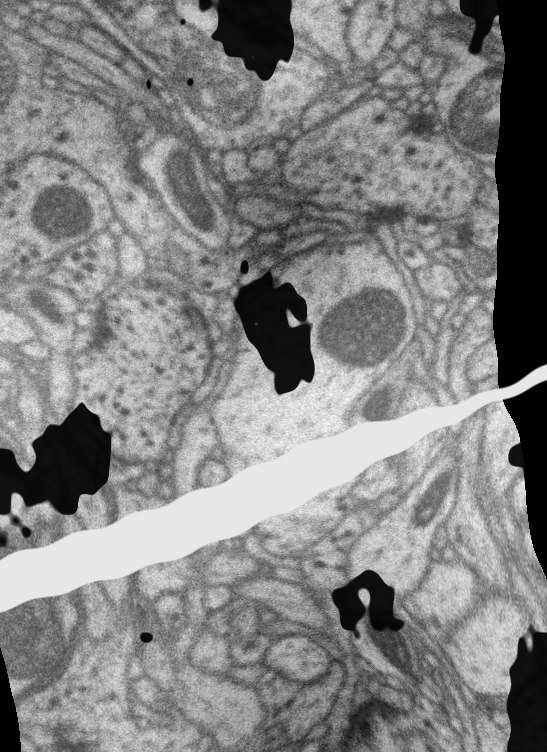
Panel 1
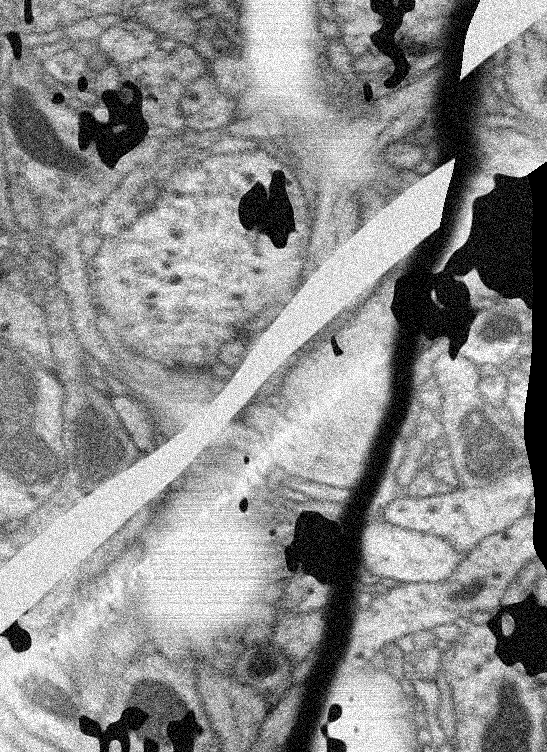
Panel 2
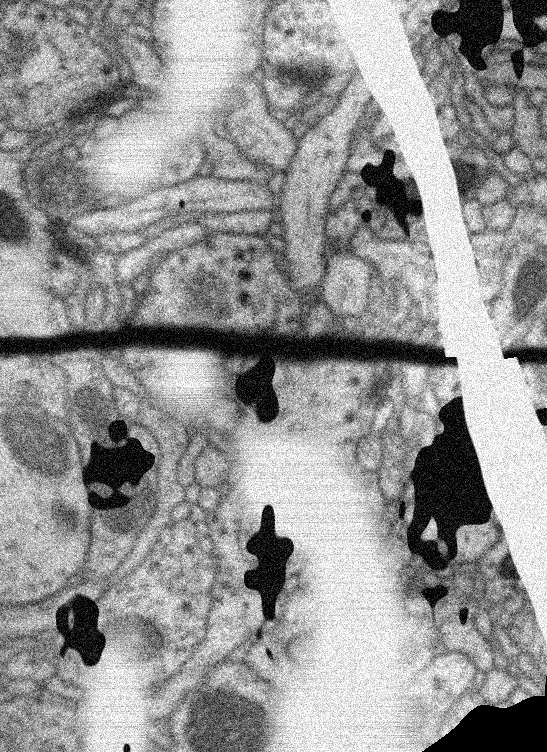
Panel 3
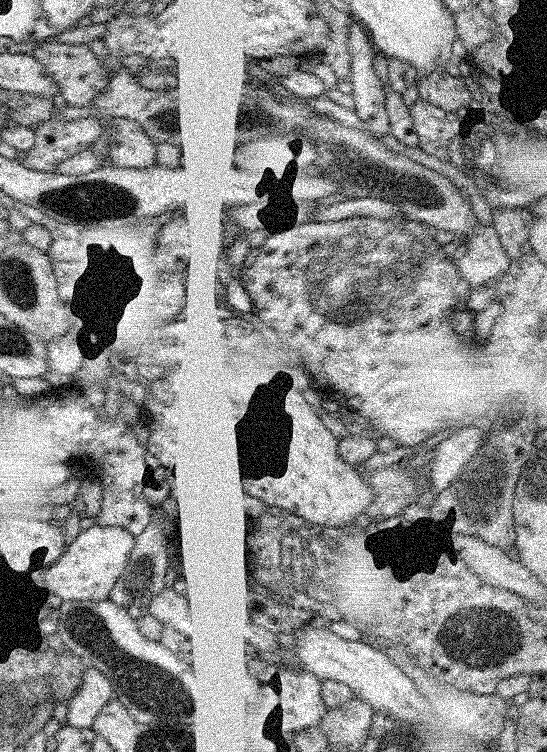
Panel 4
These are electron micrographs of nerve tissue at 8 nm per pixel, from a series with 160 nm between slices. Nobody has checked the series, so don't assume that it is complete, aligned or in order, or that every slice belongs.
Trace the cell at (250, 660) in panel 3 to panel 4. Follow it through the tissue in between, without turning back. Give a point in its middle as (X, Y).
(349, 726)

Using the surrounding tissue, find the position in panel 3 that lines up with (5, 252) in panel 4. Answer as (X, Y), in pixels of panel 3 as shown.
(541, 227)

